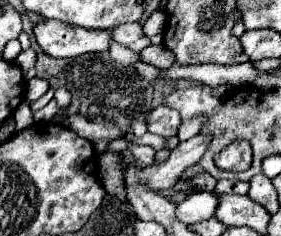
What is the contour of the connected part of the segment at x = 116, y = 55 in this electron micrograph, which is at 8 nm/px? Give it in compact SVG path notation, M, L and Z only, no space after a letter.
M112 40L112 44L110 44L110 56L112 56L112 60L116 60L116 62L120 62L120 64L124 64L124 66L130 66L134 60L140 60L138 54L134 54L132 50L120 46L120 44L114 42L114 40Z

